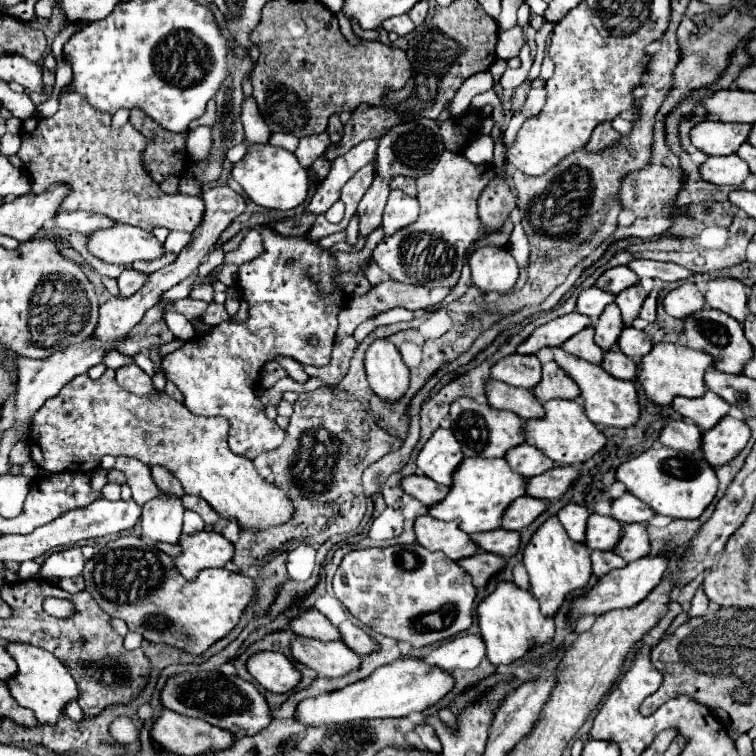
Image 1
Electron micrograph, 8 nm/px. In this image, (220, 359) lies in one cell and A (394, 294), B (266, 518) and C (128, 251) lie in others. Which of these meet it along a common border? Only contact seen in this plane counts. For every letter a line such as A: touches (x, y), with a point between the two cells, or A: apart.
A: touches (337, 319)
B: touches (228, 429)
C: apart

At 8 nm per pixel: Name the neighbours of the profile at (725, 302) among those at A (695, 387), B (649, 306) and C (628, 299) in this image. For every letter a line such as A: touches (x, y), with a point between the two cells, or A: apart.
A: apart
B: apart
C: apart

